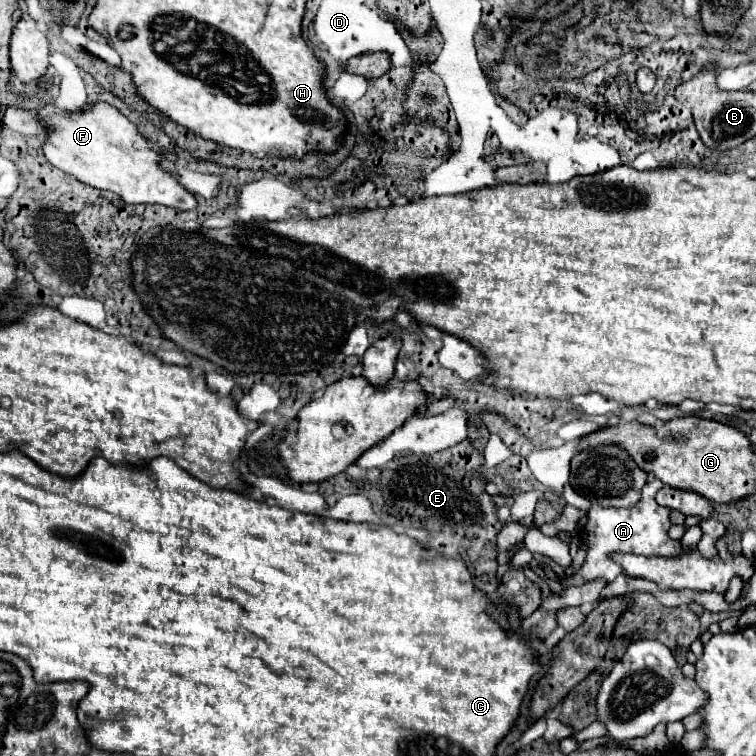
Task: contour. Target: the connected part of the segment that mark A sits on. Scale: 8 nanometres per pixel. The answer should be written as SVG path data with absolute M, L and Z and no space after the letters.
M654 478L652 482L648 482L642 488L642 496L638 500L636 506L632 508L602 508L598 504L594 504L588 510L588 522L584 528L586 540L588 540L588 554L586 554L586 562L580 568L578 574L574 576L557 576L559 582L564 587L572 587L574 584L584 584L586 580L592 578L606 578L606 580L614 580L618 574L624 574L622 568L618 564L612 562L610 554L612 552L632 552L632 554L642 554L642 556L678 556L682 552L682 544L680 540L672 540L668 536L668 528L670 528L670 510L660 506L654 496L656 492L662 488L664 484Z

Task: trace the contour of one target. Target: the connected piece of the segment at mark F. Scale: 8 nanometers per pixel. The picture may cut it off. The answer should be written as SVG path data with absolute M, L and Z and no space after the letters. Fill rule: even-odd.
M102 102L78 114L48 114L46 110L40 110L40 118L48 120L52 126L52 132L44 142L48 162L76 180L92 188L112 190L128 204L162 204L176 210L194 210L198 206L194 194L180 186L172 172L162 166L162 148L146 140L138 128L114 106Z

